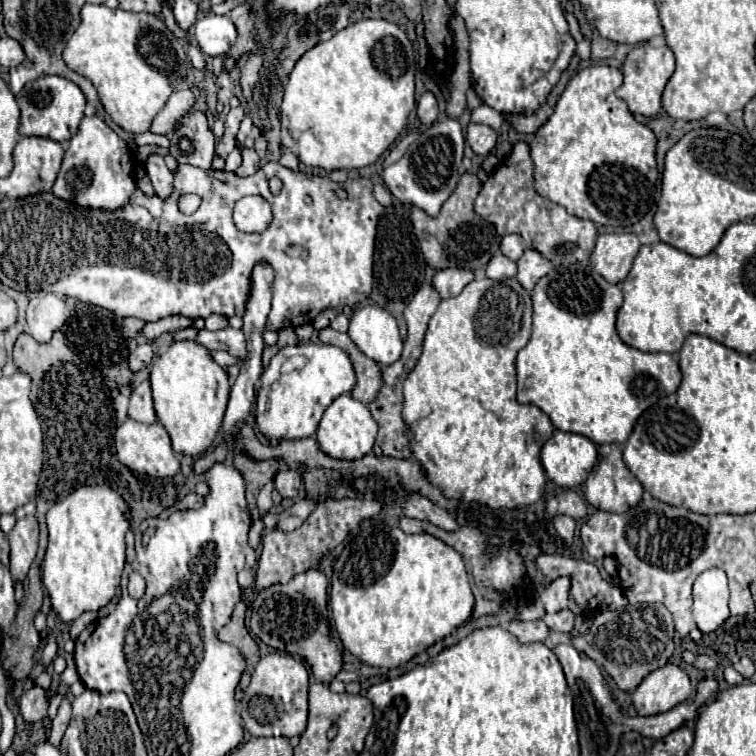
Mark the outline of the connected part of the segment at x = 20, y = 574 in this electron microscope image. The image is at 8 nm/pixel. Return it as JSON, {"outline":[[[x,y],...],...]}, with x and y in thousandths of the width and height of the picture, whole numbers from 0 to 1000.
{"outline":[[[34,681],[21,689],[11,708],[13,716],[13,758],[19,769],[32,769],[40,745],[50,726],[50,689],[45,681]]]}

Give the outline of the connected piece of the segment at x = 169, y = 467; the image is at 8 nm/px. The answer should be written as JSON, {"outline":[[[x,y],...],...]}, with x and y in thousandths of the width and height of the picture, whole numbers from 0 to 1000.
{"outline":[[[167,554],[156,565],[151,583],[153,583],[156,610],[164,612],[180,628],[196,628],[196,631],[209,631],[209,634],[230,634],[238,626],[238,610],[233,607],[230,597],[228,597],[225,575],[212,560],[193,562],[193,560],[183,560],[177,554]]]}

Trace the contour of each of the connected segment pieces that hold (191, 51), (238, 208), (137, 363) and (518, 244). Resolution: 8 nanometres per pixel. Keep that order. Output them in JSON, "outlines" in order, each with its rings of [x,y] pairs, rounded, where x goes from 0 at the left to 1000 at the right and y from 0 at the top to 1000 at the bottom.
{"outlines":[[[[251,57],[247,61],[247,69],[249,74],[254,82],[254,86],[263,93],[270,93],[272,89],[272,79],[270,71],[266,69],[266,66],[253,60]]],[[[344,258],[320,262],[310,271],[310,295],[317,306],[344,308],[360,292],[357,271]]],[[[190,454],[190,456],[183,456],[183,459],[180,459],[180,462],[172,467],[172,472],[169,472],[172,491],[175,491],[175,493],[183,493],[183,491],[193,488],[193,485],[198,483],[201,472],[204,472],[201,456],[196,456],[196,454]]],[[[669,311],[667,316],[664,316],[664,324],[661,324],[661,332],[672,340],[672,343],[677,343],[677,345],[685,345],[688,340],[690,340],[690,335],[693,335],[693,316],[688,313],[688,311]]]]}

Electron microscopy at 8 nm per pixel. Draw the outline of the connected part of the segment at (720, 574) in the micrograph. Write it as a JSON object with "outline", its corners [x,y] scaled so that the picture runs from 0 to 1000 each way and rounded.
{"outline":[[[937,753],[923,761],[915,776],[918,790],[918,821],[929,837],[942,837],[950,832],[963,808],[963,763],[955,753]]]}

